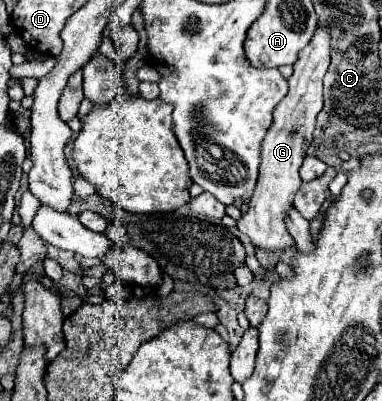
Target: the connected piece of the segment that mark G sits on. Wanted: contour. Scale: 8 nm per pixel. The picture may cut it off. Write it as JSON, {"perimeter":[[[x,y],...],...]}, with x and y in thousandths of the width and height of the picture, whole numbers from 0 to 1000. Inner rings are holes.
{"perimeter":[[[830,60],[814,105],[783,130],[783,150],[767,160],[767,185],[757,195],[757,229],[725,259],[715,279],[715,309],[683,354],[683,409],[678,449],[668,479],[652,499],[652,524],[620,549],[620,569],[657,594],[668,613],[720,623],[757,618],[767,599],[746,569],[741,539],[767,514],[767,489],[788,464],[783,414],[793,409],[798,379],[819,344],[825,294],[846,269],[846,190],[861,170],[861,110],[866,90],[851,60]]]}

